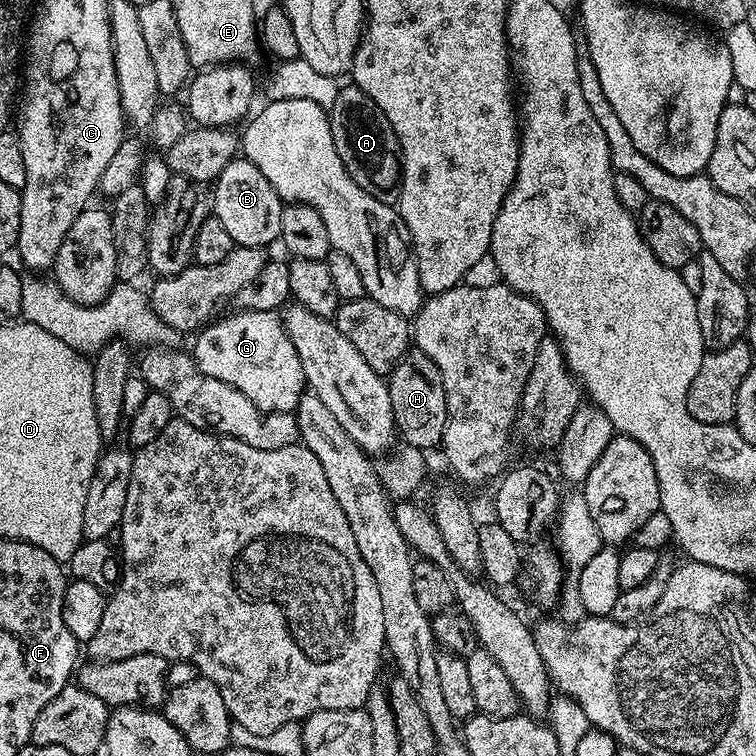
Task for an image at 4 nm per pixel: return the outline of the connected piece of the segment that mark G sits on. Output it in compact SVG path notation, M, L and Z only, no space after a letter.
M236 310L233 313L233 316L221 315L215 322L195 333L196 345L190 348L192 359L196 361L202 374L218 378L218 382L226 382L242 390L242 394L246 394L246 398L250 398L250 402L254 402L254 406L258 406L262 411L295 413L298 402L306 394L304 371L298 352L294 350L294 344L286 334L281 317L276 312Z

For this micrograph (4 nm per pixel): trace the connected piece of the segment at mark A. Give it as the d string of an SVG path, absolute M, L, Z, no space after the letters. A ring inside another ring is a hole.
M345 83L338 90L331 109L328 112L330 130L334 134L334 146L338 150L338 158L342 158L342 166L378 202L395 205L400 199L400 178L402 161L400 158L400 143L394 134L394 126L378 110L378 102L366 94L356 84Z

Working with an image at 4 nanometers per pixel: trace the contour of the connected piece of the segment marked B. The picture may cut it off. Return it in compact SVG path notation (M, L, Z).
M243 158L230 161L226 170L222 170L222 174L214 182L212 190L211 211L218 218L218 222L222 222L226 234L230 234L233 245L241 248L267 249L268 244L275 245L279 241L285 201L280 199L274 186L266 182L262 170L258 170L254 162Z

